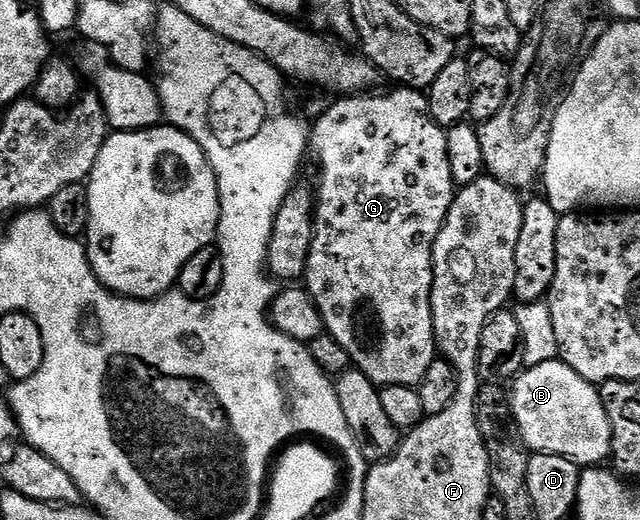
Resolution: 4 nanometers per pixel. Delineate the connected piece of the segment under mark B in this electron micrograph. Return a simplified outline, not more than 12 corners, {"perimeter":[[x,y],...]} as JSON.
{"perimeter":[[559,358],[511,381],[529,453],[611,457],[597,385]]}

